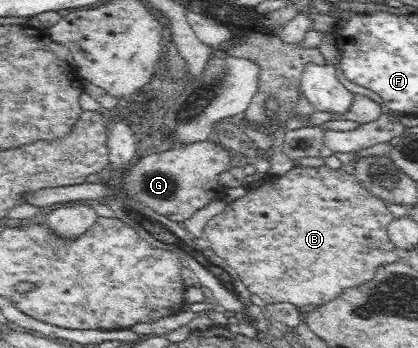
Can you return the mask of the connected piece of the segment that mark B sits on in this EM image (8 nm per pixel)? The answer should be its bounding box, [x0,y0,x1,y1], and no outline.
[203,164,402,308]

